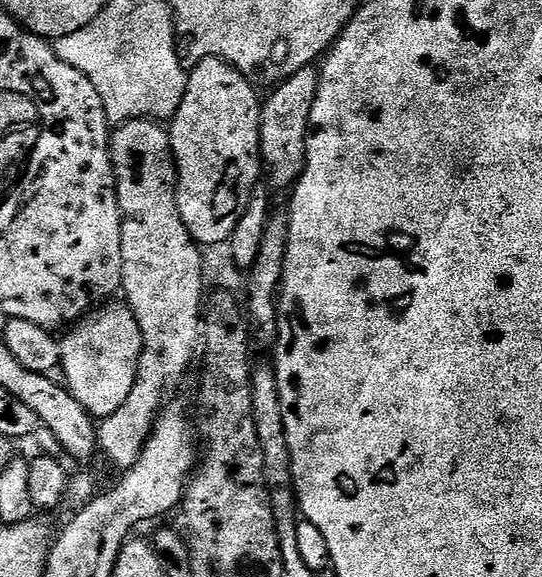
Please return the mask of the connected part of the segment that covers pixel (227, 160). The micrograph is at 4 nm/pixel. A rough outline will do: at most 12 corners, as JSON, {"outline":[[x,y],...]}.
{"outline":[[219,57],[168,129],[193,242],[223,246],[262,173],[262,101]]}

